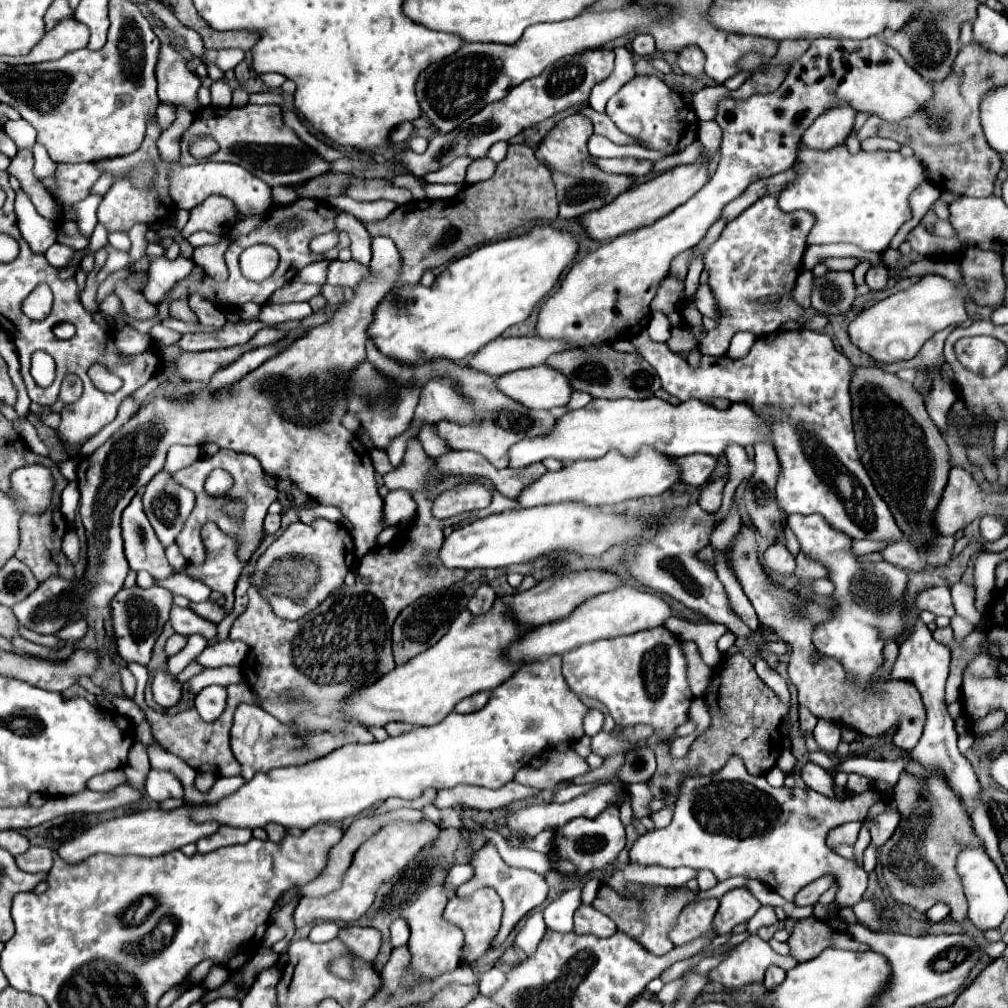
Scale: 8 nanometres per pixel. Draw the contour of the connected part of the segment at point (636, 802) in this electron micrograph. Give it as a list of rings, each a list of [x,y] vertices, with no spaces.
[[[630,783],[630,785],[628,785],[628,793],[630,793],[630,797],[632,797],[634,815],[636,815],[636,817],[640,817],[640,815],[650,815],[648,803],[650,803],[652,795],[648,793],[646,783]]]

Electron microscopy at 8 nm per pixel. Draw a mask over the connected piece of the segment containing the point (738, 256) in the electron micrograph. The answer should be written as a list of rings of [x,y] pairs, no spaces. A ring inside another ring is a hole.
[[[766,195],[724,227],[718,241],[704,255],[704,265],[710,271],[708,285],[712,287],[724,317],[718,319],[718,327],[708,331],[700,341],[698,349],[702,355],[720,357],[726,353],[734,333],[750,331],[760,337],[804,313],[804,309],[792,299],[790,291],[802,269],[806,235],[812,225],[814,217],[808,211],[786,213],[778,207],[776,195]],[[766,295],[778,295],[780,301],[768,305],[752,303]]]

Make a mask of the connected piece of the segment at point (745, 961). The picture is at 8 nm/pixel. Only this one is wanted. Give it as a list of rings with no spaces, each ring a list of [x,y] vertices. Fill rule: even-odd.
[[[750,935],[746,941],[728,951],[724,961],[708,973],[708,979],[728,989],[742,989],[764,981],[764,971],[768,965],[779,966],[787,972],[798,963],[790,955],[782,956],[772,951],[768,941],[760,939],[758,935]]]

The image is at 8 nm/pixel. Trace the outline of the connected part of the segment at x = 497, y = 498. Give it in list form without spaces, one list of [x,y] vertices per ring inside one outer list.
[[[492,491],[492,505],[488,505],[486,511],[482,511],[482,515],[486,513],[486,517],[488,517],[488,515],[502,513],[502,511],[508,511],[508,509],[514,509],[514,507],[516,507],[516,501],[514,499],[508,499],[508,497]]]

